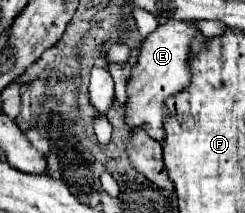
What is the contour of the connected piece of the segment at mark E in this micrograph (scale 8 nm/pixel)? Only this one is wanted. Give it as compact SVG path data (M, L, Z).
M169 20L165 24L159 24L155 32L151 32L139 52L137 66L131 72L131 80L127 86L127 116L125 122L129 128L143 128L151 138L163 140L165 130L163 122L169 118L169 110L165 106L165 100L169 96L175 96L183 92L191 84L191 70L189 70L189 58L191 58L191 44L193 40L205 44L205 36L197 28L195 20Z

